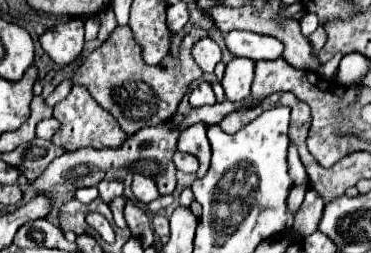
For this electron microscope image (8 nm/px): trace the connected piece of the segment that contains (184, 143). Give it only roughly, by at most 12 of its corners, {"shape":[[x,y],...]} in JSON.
{"shape":[[206,125],[186,127],[178,137],[178,151],[200,159],[196,175],[204,177],[212,159]]}

